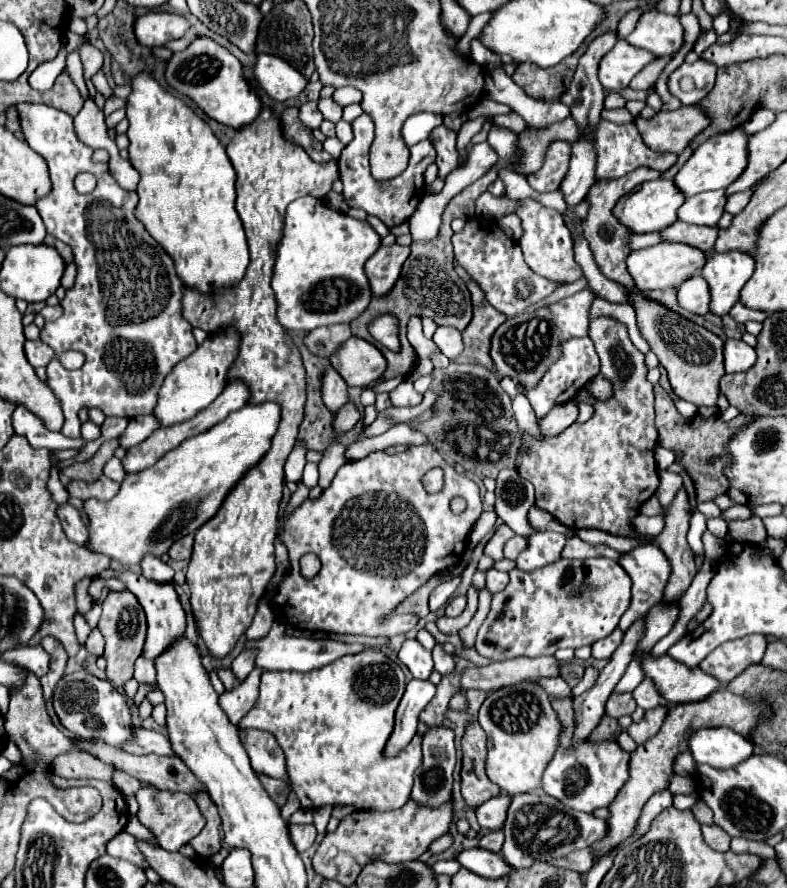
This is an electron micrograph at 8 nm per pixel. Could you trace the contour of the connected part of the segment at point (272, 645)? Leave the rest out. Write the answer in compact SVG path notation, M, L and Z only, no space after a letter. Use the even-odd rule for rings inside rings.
M280 622L272 624L272 630L260 638L260 640L246 640L244 650L254 650L256 660L254 666L262 670L290 670L290 672L310 672L316 668L322 668L346 654L356 654L362 650L360 644L344 644L336 640L316 640L316 638L306 638L306 636L288 636L286 628Z

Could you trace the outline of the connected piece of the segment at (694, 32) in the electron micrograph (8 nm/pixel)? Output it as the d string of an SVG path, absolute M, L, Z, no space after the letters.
M694 12L682 14L682 16L680 16L680 22L682 22L682 26L684 26L684 46L680 48L678 54L688 54L690 48L692 48L692 44L694 44L696 38L698 38L700 24L698 24L698 18L696 18Z

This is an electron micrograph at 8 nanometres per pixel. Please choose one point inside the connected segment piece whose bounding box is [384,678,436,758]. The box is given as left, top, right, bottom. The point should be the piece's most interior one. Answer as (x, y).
(418, 693)

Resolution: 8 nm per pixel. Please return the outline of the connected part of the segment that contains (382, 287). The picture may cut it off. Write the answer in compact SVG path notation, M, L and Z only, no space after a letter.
M380 246L378 252L366 262L366 274L374 296L384 296L396 284L402 264L410 254L408 246Z

